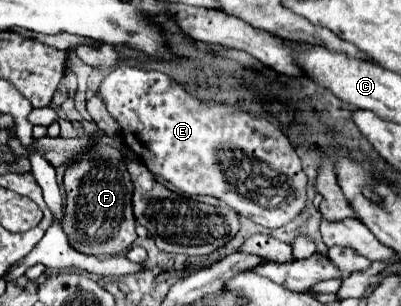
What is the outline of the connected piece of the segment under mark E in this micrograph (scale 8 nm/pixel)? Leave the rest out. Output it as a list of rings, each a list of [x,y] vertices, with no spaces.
[[[125,64],[101,82],[99,92],[123,126],[125,144],[131,142],[143,164],[181,192],[219,198],[265,228],[285,226],[305,208],[307,176],[291,142],[275,124],[239,108],[201,102],[171,76]]]

